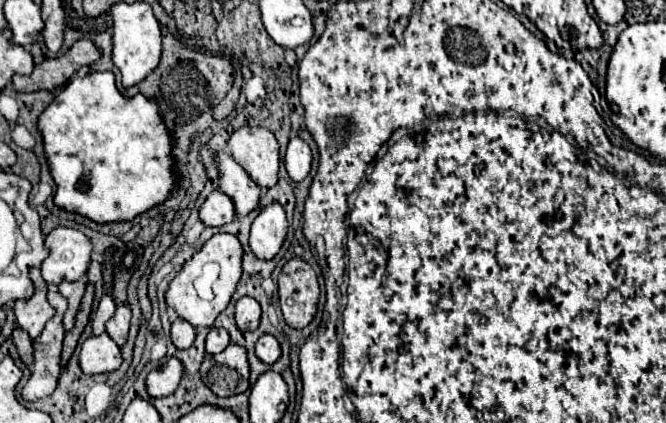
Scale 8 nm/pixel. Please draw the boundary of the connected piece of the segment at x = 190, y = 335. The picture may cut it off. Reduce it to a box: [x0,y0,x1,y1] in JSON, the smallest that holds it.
[172,318,196,348]

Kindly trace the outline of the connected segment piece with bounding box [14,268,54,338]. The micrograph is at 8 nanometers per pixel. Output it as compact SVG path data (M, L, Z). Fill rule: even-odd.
M32 268L29 272L35 292L30 300L16 300L14 314L16 322L22 330L28 332L30 338L38 338L44 324L54 316L54 308L47 298L47 284L42 278L39 268Z

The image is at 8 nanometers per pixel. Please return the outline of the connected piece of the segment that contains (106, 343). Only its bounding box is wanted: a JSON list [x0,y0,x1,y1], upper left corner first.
[80,332,120,374]

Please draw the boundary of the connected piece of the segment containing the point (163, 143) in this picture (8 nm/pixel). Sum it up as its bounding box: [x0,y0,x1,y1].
[38,72,178,222]

